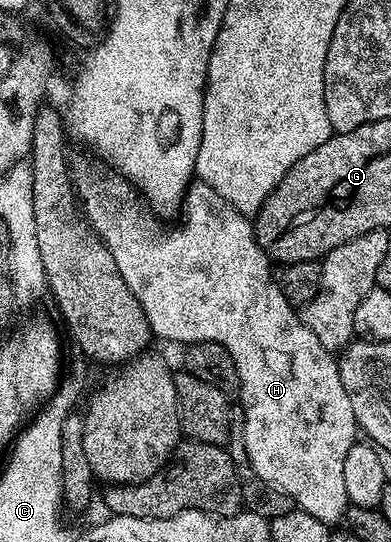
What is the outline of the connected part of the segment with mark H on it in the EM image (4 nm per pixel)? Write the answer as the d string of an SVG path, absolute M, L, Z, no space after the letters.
M73 158L70 163L70 174L79 206L82 208L82 214L88 226L108 246L108 252L112 254L112 260L118 265L118 273L122 273L122 281L126 281L126 285L130 285L130 293L134 293L134 297L138 297L138 305L142 305L142 313L146 313L146 321L150 321L153 336L157 340L169 339L172 343L184 343L183 345L191 345L201 341L221 343L230 353L230 357L234 357L234 365L238 369L238 377L240 378L238 399L239 402L244 402L244 408L242 408L244 440L246 441L248 467L251 474L257 475L262 481L266 481L266 485L289 495L295 506L306 512L310 517L322 521L325 525L336 525L332 523L338 522L339 519L341 522L347 516L350 506L346 493L343 462L351 447L358 442L358 428L354 417L354 409L350 405L350 397L346 397L346 385L342 385L337 356L326 350L322 341L318 341L318 337L314 337L314 333L310 333L310 329L298 314L297 308L289 303L285 297L284 288L280 286L277 276L275 274L272 276L273 260L269 259L268 254L258 245L253 220L242 214L238 209L234 209L234 205L227 203L213 187L196 181L189 187L188 193L184 197L182 208L184 220L177 227L160 227L161 220L156 212L148 206L144 196L132 186L131 181L120 174L119 171L109 167L107 163L97 161L95 158L92 159Z

